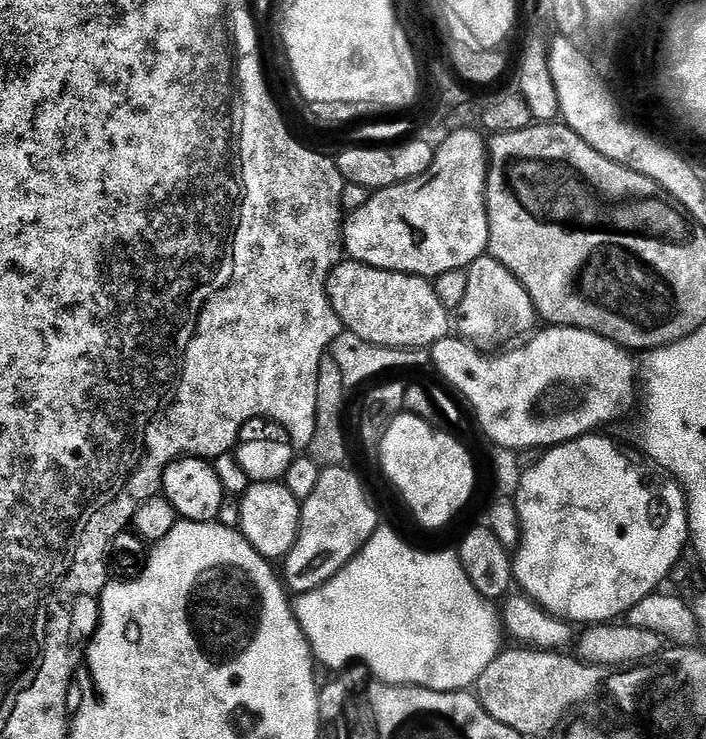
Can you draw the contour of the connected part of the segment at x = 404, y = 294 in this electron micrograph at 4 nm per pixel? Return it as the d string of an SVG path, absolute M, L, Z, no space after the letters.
M348 258L332 271L332 277L328 279L328 297L332 299L332 308L339 314L343 327L357 341L377 348L428 350L450 332L450 312L439 301L433 281L423 276L386 272Z

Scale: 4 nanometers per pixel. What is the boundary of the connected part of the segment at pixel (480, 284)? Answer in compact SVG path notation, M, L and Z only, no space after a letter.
M490 254L479 256L467 269L467 273L466 296L462 299L458 311L459 335L477 346L511 345L512 336L520 332L520 320L512 316L512 299L515 298L516 292L518 296L521 291L520 283L514 278L514 274L510 274L510 270L506 270L506 266L502 266L502 262L498 262Z

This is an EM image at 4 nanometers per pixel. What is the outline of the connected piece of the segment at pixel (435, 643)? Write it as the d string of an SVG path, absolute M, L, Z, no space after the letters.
M381 526L376 529L367 542L364 543L358 555L343 568L338 575L332 577L320 588L313 592L301 592L295 597L294 611L296 620L303 629L308 641L312 646L312 653L321 665L328 668L344 668L347 664L352 664L357 660L360 664L365 664L373 672L377 681L386 684L403 684L413 688L429 688L439 692L463 692L471 689L479 680L481 674L488 669L490 662L494 662L502 651L500 645L500 634L502 635L502 616L495 608L493 601L485 600L478 590L470 582L466 570L462 566L459 555L452 552L419 552L416 548L411 548L398 533L392 528Z

